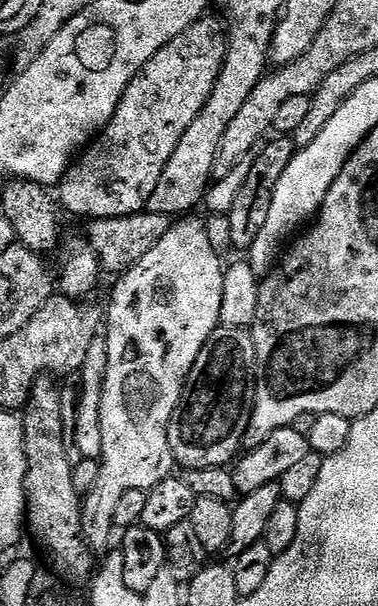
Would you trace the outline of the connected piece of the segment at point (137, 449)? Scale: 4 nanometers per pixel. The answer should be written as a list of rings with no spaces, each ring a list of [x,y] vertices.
[[[181,218],[170,223],[167,234],[155,242],[155,246],[143,258],[130,268],[128,272],[120,277],[121,280],[113,288],[113,301],[107,308],[107,374],[105,375],[105,389],[101,395],[101,425],[103,426],[103,454],[100,458],[99,482],[93,489],[83,497],[81,501],[81,525],[83,526],[83,538],[89,543],[89,547],[94,553],[101,554],[110,547],[109,539],[115,533],[115,509],[119,506],[119,501],[123,499],[123,494],[128,494],[131,490],[148,490],[154,488],[159,482],[170,479],[174,475],[175,461],[171,442],[169,441],[169,423],[177,409],[177,403],[181,400],[181,395],[185,389],[185,379],[191,374],[207,338],[212,334],[221,322],[221,307],[223,306],[223,278],[225,268],[221,264],[222,257],[211,246],[211,238],[207,238],[205,220],[189,220],[193,218]]]

